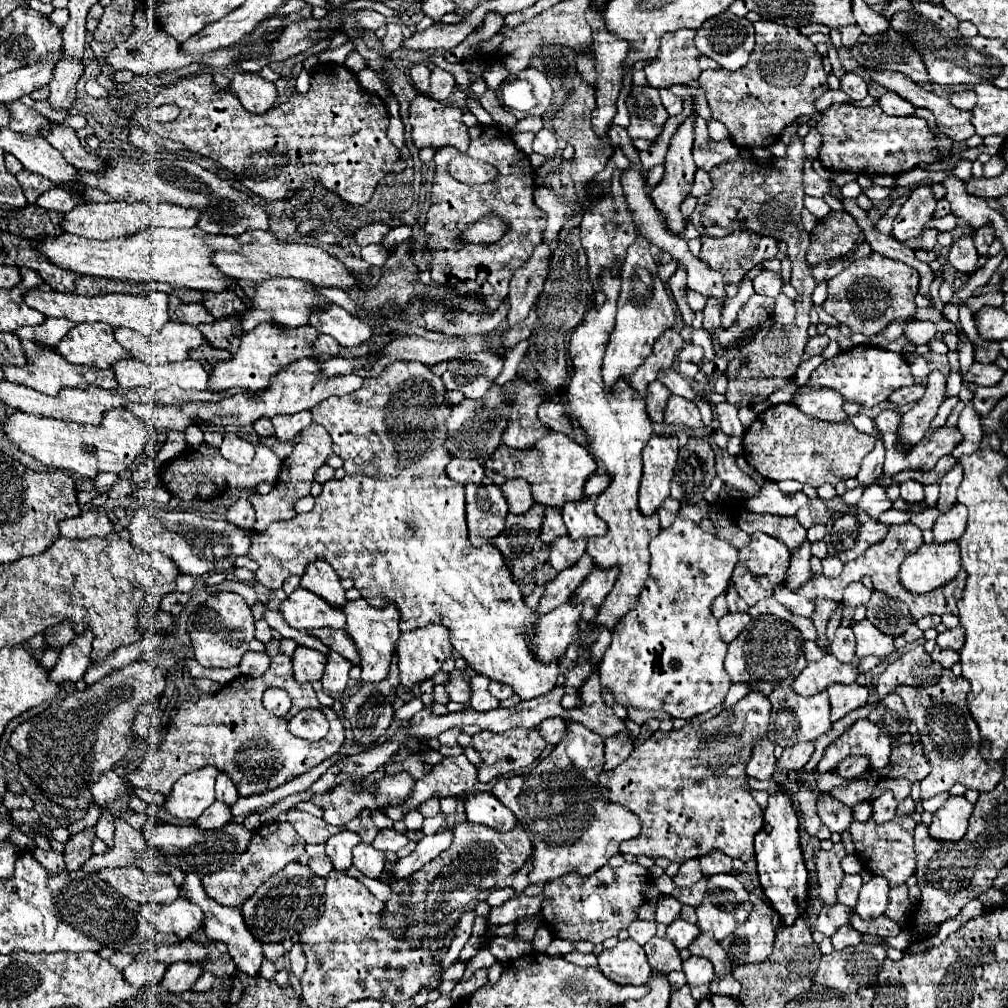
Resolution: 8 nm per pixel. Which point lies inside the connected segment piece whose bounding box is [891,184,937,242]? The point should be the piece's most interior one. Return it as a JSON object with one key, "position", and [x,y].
{"position":[918,210]}

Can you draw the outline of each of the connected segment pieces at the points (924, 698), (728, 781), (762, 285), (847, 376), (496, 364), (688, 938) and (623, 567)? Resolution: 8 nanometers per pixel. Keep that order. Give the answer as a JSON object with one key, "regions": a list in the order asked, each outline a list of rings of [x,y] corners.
{"regions":[[[[945,670],[943,678],[935,686],[903,686],[903,690],[897,690],[897,694],[903,698],[909,718],[919,730],[927,760],[931,762],[931,772],[921,782],[921,800],[947,792],[955,782],[961,782],[965,788],[977,792],[991,792],[999,784],[1003,766],[999,762],[983,762],[979,754],[979,730],[975,720],[967,714],[967,680],[953,676],[951,670]]],[[[753,686],[749,688],[749,694],[733,708],[721,710],[721,716],[703,722],[691,720],[681,730],[653,732],[619,768],[599,776],[603,798],[611,804],[625,806],[641,820],[641,834],[629,842],[621,842],[621,854],[645,854],[651,858],[665,856],[679,864],[691,858],[701,858],[713,850],[721,850],[729,858],[739,858],[743,862],[755,858],[753,838],[763,828],[763,810],[751,796],[745,766],[751,760],[753,740],[767,736],[771,704]]],[[[763,270],[755,280],[753,280],[753,286],[755,286],[755,292],[761,294],[761,296],[769,296],[769,298],[777,298],[781,294],[781,278],[775,274],[775,272],[767,272]]],[[[859,344],[819,364],[819,368],[813,370],[807,384],[809,386],[831,386],[839,390],[839,394],[849,402],[857,402],[861,406],[877,406],[879,402],[887,400],[895,390],[903,386],[911,386],[913,374],[903,354],[897,354],[885,348],[875,348],[869,344]]],[[[477,352],[467,360],[451,360],[449,370],[441,376],[449,392],[463,392],[465,398],[481,398],[499,376],[503,360],[491,352]]],[[[675,920],[669,928],[667,928],[667,940],[671,944],[675,944],[677,950],[683,950],[683,948],[689,948],[689,944],[701,934],[701,930],[693,924],[687,924],[685,920]]],[[[609,272],[601,274],[601,290],[605,292],[607,302],[599,310],[591,306],[585,312],[585,322],[573,330],[571,346],[569,346],[575,374],[567,388],[567,410],[579,422],[583,432],[591,438],[591,454],[605,466],[607,474],[611,474],[611,486],[603,494],[599,494],[599,498],[595,500],[595,514],[607,524],[609,532],[603,538],[587,540],[587,554],[591,556],[597,568],[619,566],[621,572],[617,576],[615,588],[601,604],[597,616],[589,620],[589,632],[579,638],[579,658],[577,658],[575,668],[565,670],[565,684],[563,684],[565,696],[561,700],[565,710],[581,708],[579,690],[595,670],[589,648],[599,638],[599,628],[607,628],[609,632],[613,632],[619,620],[631,608],[635,608],[635,602],[641,594],[641,588],[649,570],[649,560],[651,560],[649,540],[661,532],[659,516],[657,514],[643,516],[639,514],[639,508],[637,508],[637,490],[639,490],[641,468],[643,468],[641,452],[651,438],[651,420],[647,416],[645,400],[639,398],[639,394],[635,394],[635,390],[629,386],[627,380],[619,380],[615,384],[615,390],[607,392],[603,388],[603,378],[601,378],[603,346],[607,344],[611,326],[615,324],[615,302],[619,296],[619,286],[621,286],[619,278],[613,278]]]]}

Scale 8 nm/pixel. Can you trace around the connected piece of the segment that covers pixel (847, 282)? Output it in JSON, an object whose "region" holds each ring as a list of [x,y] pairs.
{"region":[[[877,252],[867,258],[853,260],[843,272],[839,272],[827,284],[827,300],[823,310],[837,322],[847,324],[853,332],[863,336],[879,334],[895,318],[909,318],[915,314],[915,294],[919,286],[919,274],[911,266],[885,258]]]}

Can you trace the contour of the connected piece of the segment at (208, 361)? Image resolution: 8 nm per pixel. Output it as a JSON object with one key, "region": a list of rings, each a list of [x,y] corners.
{"region":[[[201,346],[199,350],[193,350],[189,356],[197,358],[199,362],[203,362],[203,366],[207,366],[207,368],[213,368],[221,360],[231,360],[231,352],[217,350],[213,346]]]}

